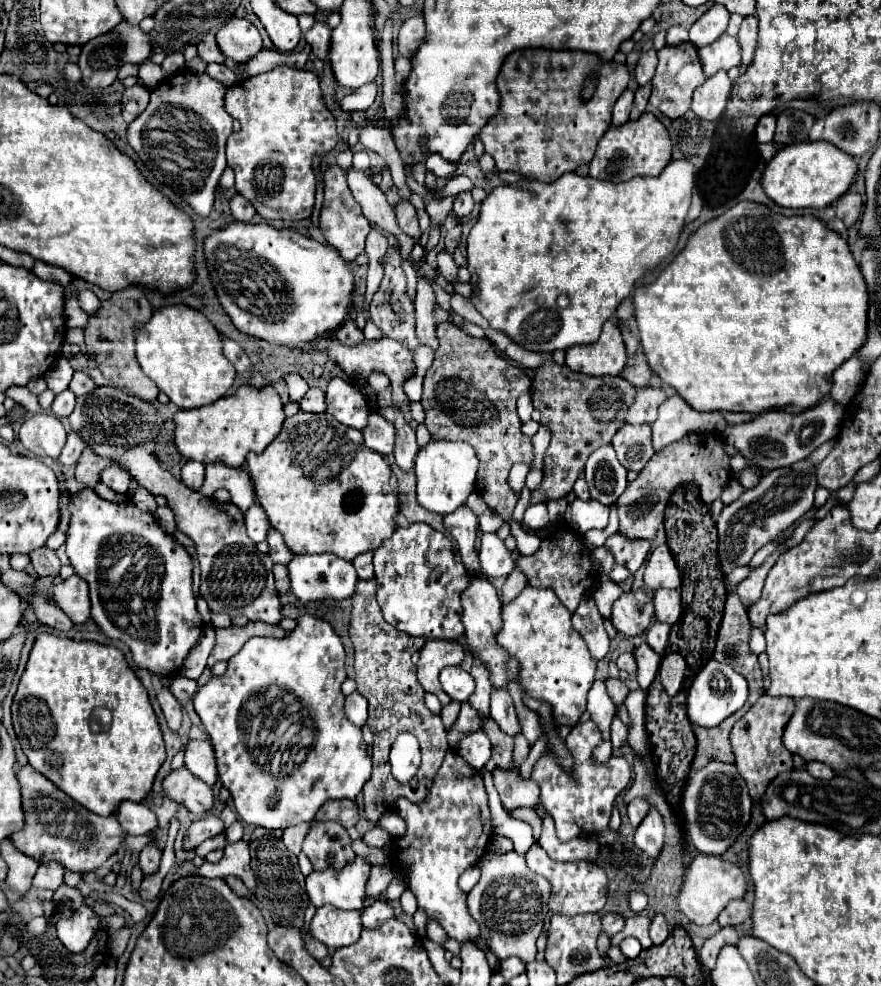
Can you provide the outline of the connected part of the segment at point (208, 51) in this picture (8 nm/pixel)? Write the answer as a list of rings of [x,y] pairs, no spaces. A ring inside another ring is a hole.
[[[205,34],[205,36],[197,42],[197,48],[199,48],[199,58],[205,60],[205,62],[223,62],[223,60],[225,60],[225,56],[223,56],[223,52],[219,50],[213,34]]]

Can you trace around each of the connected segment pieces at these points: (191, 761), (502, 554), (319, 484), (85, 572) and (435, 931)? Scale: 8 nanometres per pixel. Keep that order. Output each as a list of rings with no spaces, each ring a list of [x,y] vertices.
[[[189,740],[185,748],[185,766],[193,776],[201,778],[209,786],[215,784],[217,764],[215,764],[213,746],[209,744],[209,740]]]
[[[481,534],[479,560],[487,578],[501,578],[513,570],[513,558],[497,534]]]
[[[301,410],[287,418],[279,436],[261,454],[247,454],[245,468],[255,484],[257,500],[267,512],[271,526],[283,536],[287,548],[295,554],[331,552],[343,560],[353,560],[357,554],[377,550],[395,530],[393,516],[399,506],[397,496],[391,494],[391,468],[387,460],[375,450],[363,446],[361,430],[343,426],[331,418],[331,414],[309,414]]]
[[[81,488],[71,500],[71,524],[67,530],[67,556],[75,572],[89,584],[91,618],[113,640],[129,646],[135,664],[153,676],[177,676],[183,662],[203,634],[203,622],[191,590],[193,558],[175,536],[165,534],[157,518],[139,510],[131,500],[113,504],[101,500],[93,488]]]
[[[429,920],[429,922],[427,922],[427,936],[429,936],[429,940],[433,940],[433,942],[439,944],[439,946],[443,946],[445,940],[449,940],[449,938],[445,936],[445,930],[439,928],[435,920]]]

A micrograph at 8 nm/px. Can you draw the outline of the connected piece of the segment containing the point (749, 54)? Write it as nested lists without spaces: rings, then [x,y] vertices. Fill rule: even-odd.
[[[745,16],[741,30],[737,34],[739,44],[741,44],[741,58],[743,58],[743,66],[749,66],[753,62],[755,56],[755,48],[757,48],[757,18],[755,16]]]

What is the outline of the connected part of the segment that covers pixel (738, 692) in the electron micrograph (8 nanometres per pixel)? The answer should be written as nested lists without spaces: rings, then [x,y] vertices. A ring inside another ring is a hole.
[[[709,660],[701,672],[697,674],[697,678],[693,680],[689,694],[687,694],[687,716],[693,724],[697,726],[717,726],[721,724],[727,716],[731,716],[733,712],[737,712],[747,700],[747,682],[745,678],[741,678],[741,674],[737,674],[731,666],[721,664],[717,660]]]

